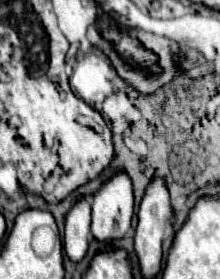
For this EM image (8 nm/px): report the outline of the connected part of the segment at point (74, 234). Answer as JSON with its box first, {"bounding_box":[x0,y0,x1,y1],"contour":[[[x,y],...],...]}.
{"bounding_box":[63,198,91,262],"contour":[[[81,198],[65,218],[65,234],[63,234],[63,248],[71,262],[81,262],[89,248],[91,238],[91,206],[85,198]]]}

